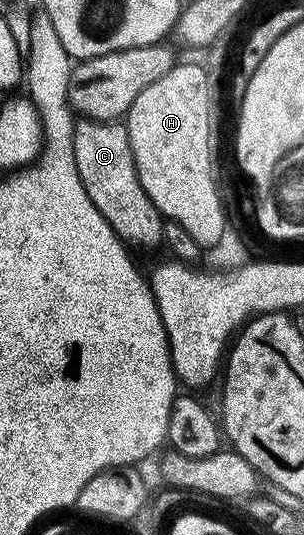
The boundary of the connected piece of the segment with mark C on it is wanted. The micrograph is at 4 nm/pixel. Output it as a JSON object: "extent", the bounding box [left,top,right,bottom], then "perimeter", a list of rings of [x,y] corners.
{"extent":[73,118,164,248],"perimeter":[[[80,118],[73,133],[73,161],[77,161],[77,177],[81,177],[85,193],[89,193],[89,201],[97,205],[97,213],[109,221],[124,244],[135,248],[155,247],[164,242],[164,217],[149,193],[145,193],[145,185],[141,185],[126,122]]]}

